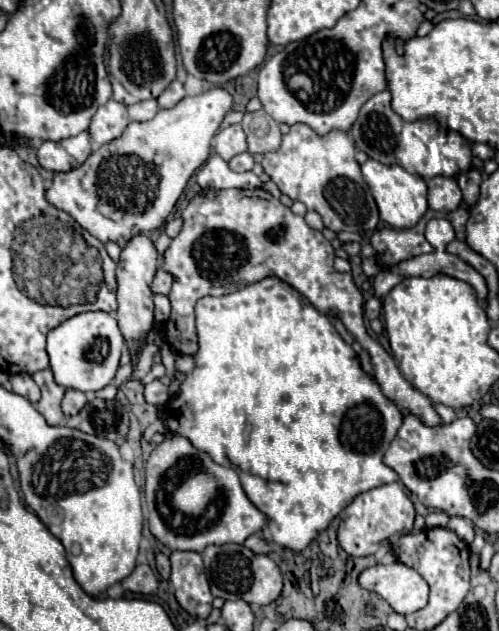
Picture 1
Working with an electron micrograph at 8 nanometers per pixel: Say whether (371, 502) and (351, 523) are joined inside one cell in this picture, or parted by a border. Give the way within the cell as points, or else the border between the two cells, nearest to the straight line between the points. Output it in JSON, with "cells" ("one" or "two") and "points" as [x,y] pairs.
{"cells":"one","points":[[366,518]]}

